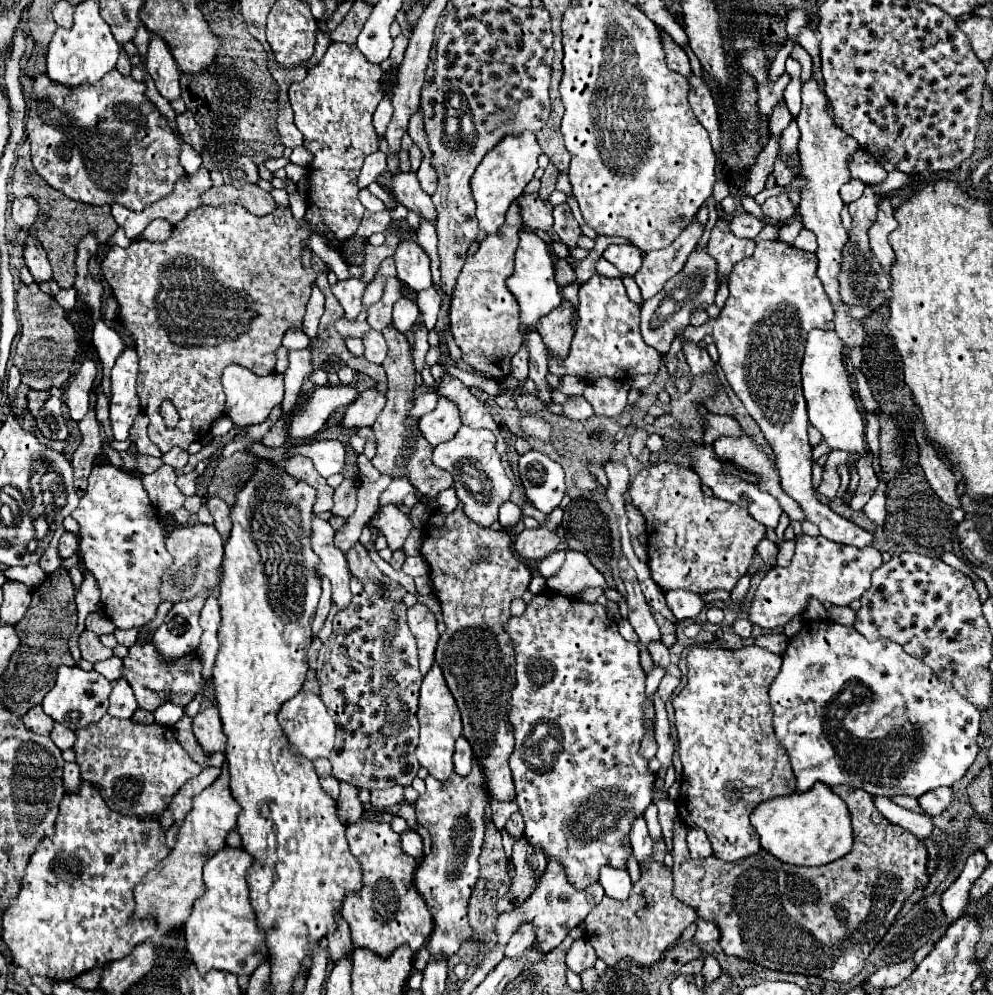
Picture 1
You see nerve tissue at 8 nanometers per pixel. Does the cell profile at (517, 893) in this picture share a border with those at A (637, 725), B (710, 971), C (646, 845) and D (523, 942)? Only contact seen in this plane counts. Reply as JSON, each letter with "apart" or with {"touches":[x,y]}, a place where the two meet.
{"A":{"touches":[536,847]},"B":"apart","C":"apart","D":"apart"}

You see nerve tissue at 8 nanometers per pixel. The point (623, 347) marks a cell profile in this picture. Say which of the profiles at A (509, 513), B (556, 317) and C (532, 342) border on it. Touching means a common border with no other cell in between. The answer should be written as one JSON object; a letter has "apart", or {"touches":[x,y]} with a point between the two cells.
{"A":"apart","B":{"touches":[569,347]},"C":{"touches":[547,363]}}

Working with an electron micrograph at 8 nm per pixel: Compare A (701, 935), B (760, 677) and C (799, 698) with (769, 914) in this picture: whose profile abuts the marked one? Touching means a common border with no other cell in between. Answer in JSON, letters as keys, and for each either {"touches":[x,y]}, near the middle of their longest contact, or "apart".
{"A":{"touches":[715,924]},"B":{"touches":[736,860]},"C":{"touches":[855,787]}}

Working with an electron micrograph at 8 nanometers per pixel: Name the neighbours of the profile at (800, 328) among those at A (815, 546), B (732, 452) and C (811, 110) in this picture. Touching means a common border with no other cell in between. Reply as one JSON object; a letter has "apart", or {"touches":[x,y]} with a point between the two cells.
{"A":{"touches":[844,543]},"B":{"touches":[784,490]},"C":{"touches":[824,289]}}

